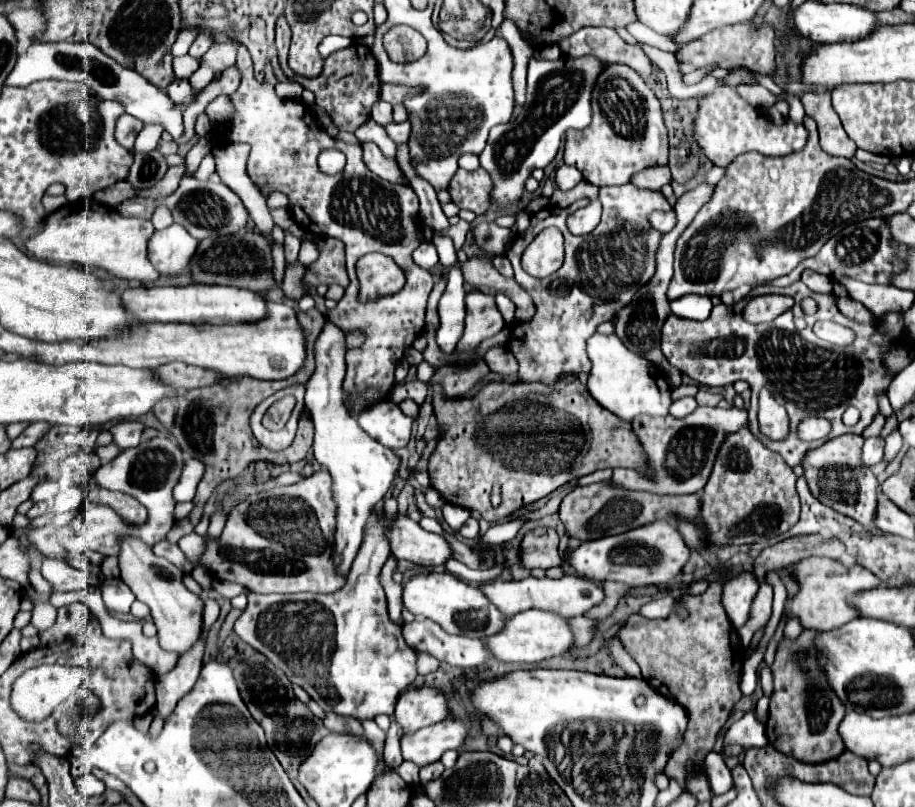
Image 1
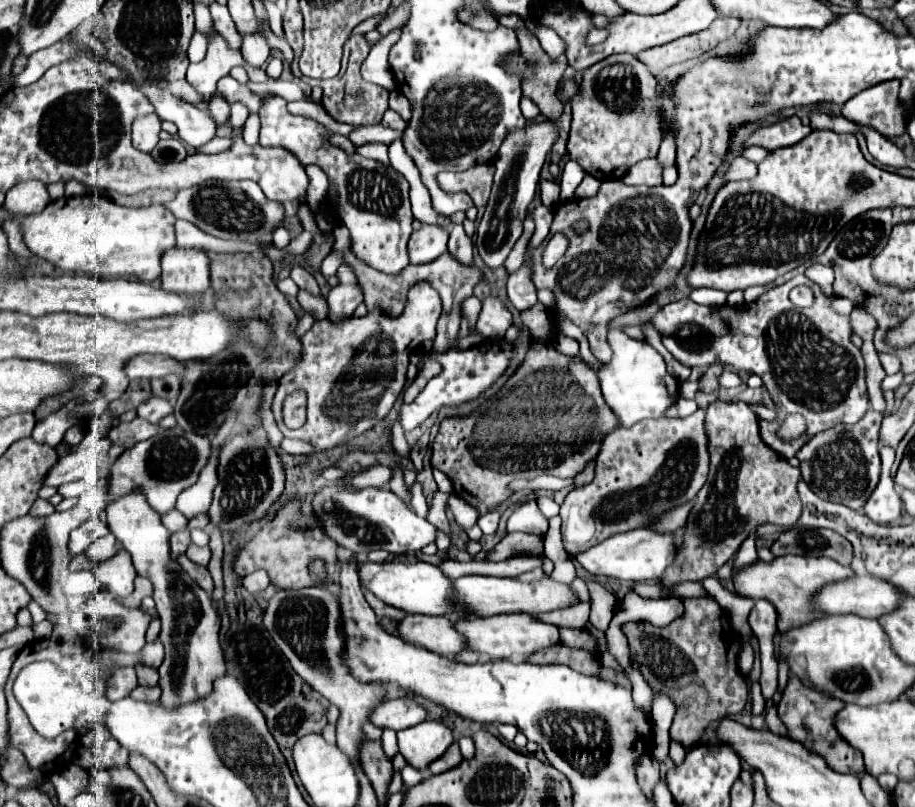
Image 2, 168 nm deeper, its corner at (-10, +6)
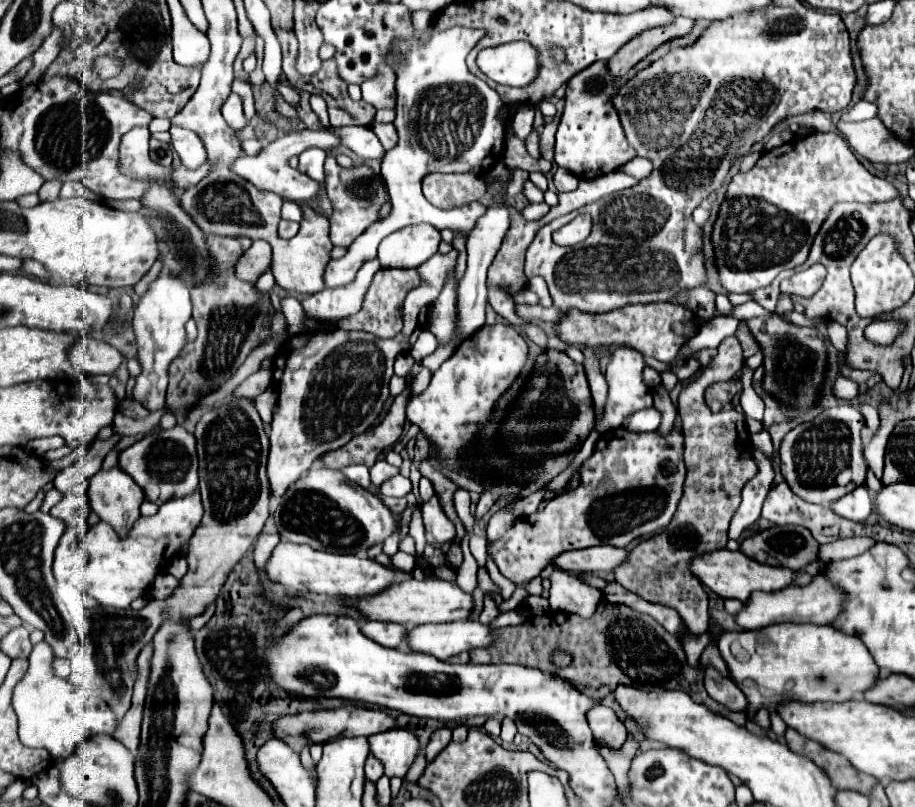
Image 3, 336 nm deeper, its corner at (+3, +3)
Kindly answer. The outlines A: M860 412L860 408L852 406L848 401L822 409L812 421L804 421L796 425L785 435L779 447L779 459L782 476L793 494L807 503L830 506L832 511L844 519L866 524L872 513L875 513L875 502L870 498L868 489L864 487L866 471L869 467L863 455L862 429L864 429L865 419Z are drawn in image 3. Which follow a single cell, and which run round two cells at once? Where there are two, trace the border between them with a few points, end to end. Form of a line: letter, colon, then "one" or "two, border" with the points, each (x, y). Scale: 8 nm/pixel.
A: two, border (863, 486), (857, 486), (848, 494), (834, 500), (829, 505)

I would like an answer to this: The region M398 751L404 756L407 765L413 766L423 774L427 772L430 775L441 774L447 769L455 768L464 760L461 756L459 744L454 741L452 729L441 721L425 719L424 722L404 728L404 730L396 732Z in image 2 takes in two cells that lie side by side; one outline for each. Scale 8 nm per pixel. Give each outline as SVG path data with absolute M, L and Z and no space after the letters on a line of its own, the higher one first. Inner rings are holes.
M430 719L396 732L396 737L398 751L404 756L407 765L423 774L454 742L452 729L441 721Z
M454 741L449 748L446 748L445 754L438 756L431 765L428 766L427 774L437 775L441 774L447 769L455 768L456 764L459 764L464 760L461 756L461 750L459 749L459 744Z

